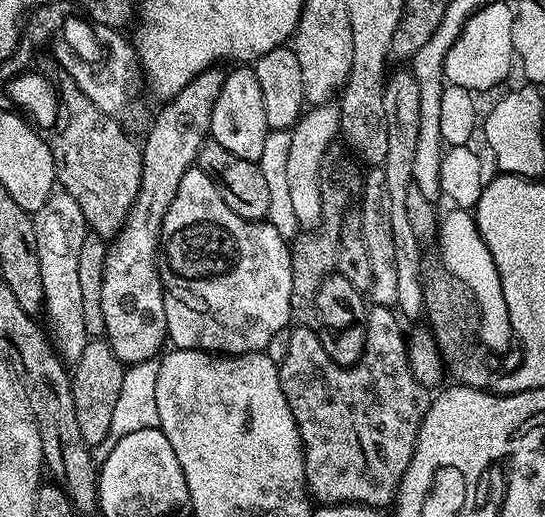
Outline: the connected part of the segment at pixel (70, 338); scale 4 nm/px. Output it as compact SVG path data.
M53 192L48 202L34 213L38 235L38 263L42 266L43 312L48 313L50 340L65 362L75 363L86 351L89 335L82 319L82 286L78 280L78 254L82 251L82 239L86 239L89 227L82 215L82 207L69 193Z

